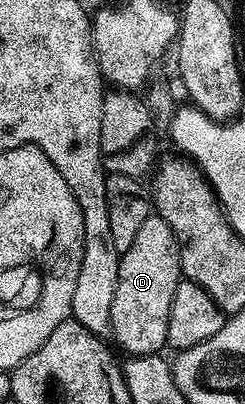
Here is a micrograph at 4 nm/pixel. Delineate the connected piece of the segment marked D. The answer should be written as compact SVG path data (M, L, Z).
M156 215L144 219L132 247L120 254L116 295L112 299L110 333L126 355L148 357L166 345L168 311L172 311L172 295L176 295L176 287L181 280L178 241L172 235L172 227Z

